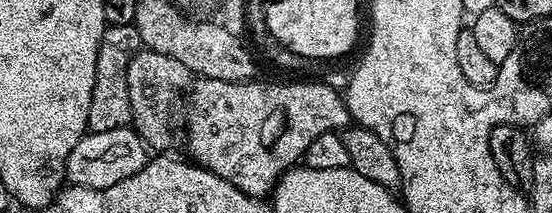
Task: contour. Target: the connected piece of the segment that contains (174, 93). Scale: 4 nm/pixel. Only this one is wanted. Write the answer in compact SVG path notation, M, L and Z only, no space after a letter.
M139 49L130 57L126 69L128 101L132 115L133 130L154 153L166 153L174 143L174 134L180 131L180 107L178 98L191 86L192 74L178 60L147 49Z

